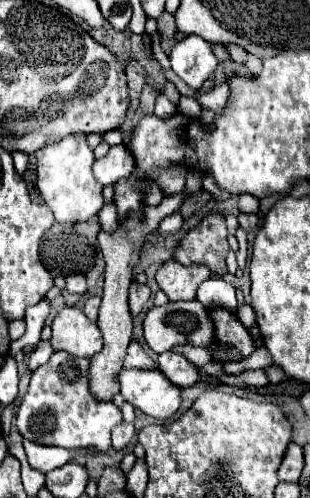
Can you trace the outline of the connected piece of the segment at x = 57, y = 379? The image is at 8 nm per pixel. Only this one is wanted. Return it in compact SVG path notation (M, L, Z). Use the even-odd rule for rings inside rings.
M57 351L45 365L33 371L29 389L17 411L17 429L25 439L41 445L57 445L63 449L93 447L97 453L105 453L111 447L111 429L121 421L121 411L111 401L99 401L89 391L89 359L81 359L65 351Z

